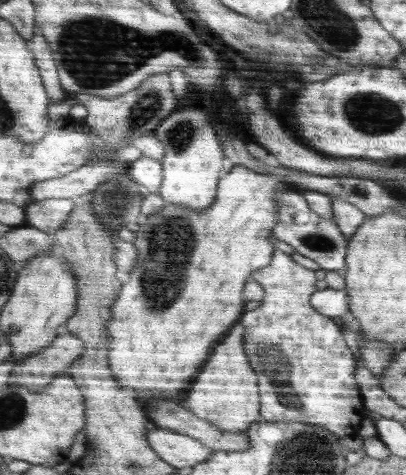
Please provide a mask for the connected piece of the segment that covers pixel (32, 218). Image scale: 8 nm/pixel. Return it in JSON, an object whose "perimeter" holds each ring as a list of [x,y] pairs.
{"perimeter":[[[66,198],[30,202],[25,209],[26,225],[53,233],[64,227],[64,223],[70,217],[70,211],[74,207],[74,201]]]}

